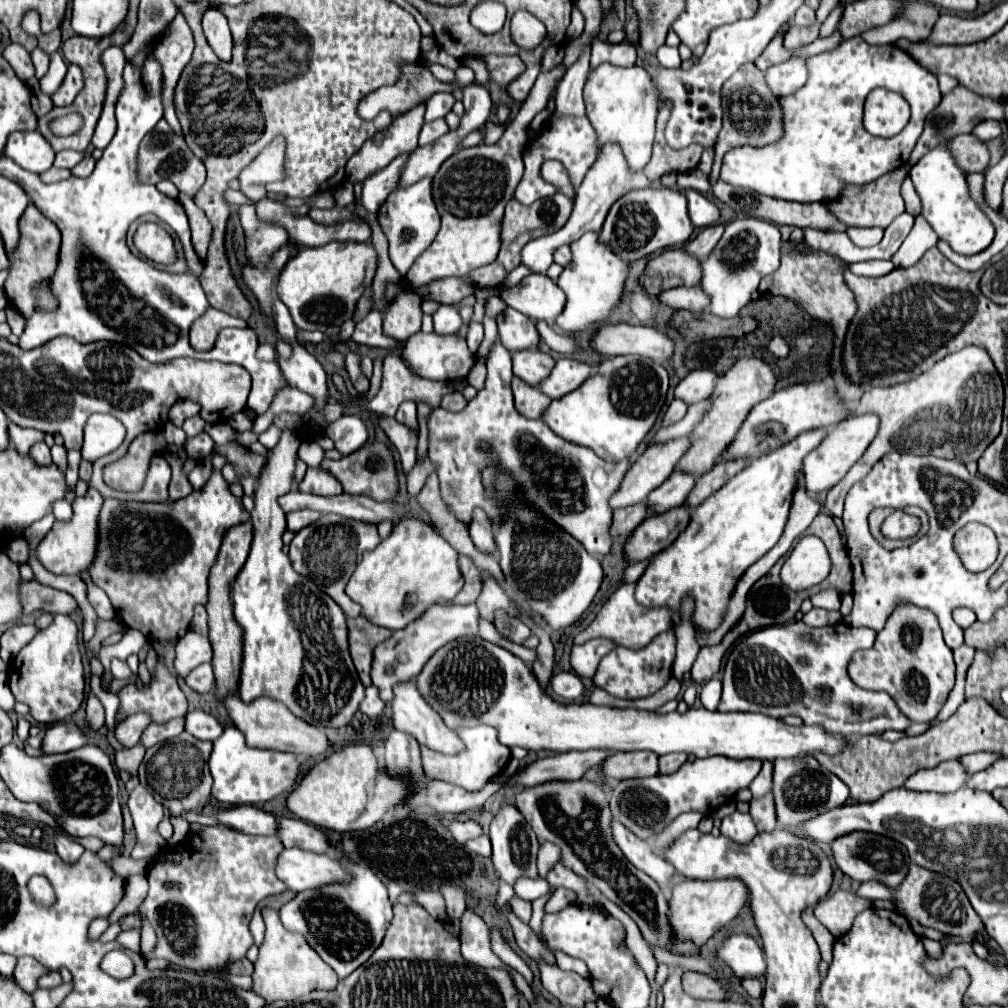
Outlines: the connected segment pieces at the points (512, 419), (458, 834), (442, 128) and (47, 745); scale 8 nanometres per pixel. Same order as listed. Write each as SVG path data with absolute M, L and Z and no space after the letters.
M497 338L487 356L485 388L477 392L465 410L447 412L443 408L435 408L429 416L429 458L437 464L443 500L463 522L471 520L475 506L483 508L487 516L493 518L493 508L485 504L481 484L481 468L489 456L477 450L477 444L485 440L493 446L501 464L505 464L505 468L513 468L513 472L529 484L533 500L545 508L545 514L551 520L557 520L561 528L577 536L589 554L599 558L607 556L613 544L613 508L609 506L609 500L619 490L629 462L623 460L621 464L609 464L593 450L561 440L543 420L529 420L521 416L513 404L509 388L511 378L511 352Z
M451 820L451 822L447 824L447 830L451 832L453 840L455 840L455 842L459 842L459 844L467 842L469 838L475 838L475 836L481 836L481 834L483 834L481 826L479 826L477 822L473 822L473 820L467 820L467 822Z
M443 118L435 120L433 124L423 124L423 130L419 134L419 146L433 144L437 138L441 138L447 132L449 132L449 126L447 126L447 122Z
M73 720L57 722L43 736L43 752L47 754L77 750L77 748L83 748L85 744L87 744L87 736Z

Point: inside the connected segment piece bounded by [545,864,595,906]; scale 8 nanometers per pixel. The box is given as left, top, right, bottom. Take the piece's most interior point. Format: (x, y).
(558, 875)

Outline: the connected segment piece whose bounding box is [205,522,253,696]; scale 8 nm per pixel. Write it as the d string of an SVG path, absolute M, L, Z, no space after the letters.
M237 524L233 526L223 540L217 564L213 566L213 572L209 576L209 604L207 614L209 614L209 640L213 644L213 670L215 670L215 680L217 680L217 692L215 696L225 696L225 692L235 692L237 690L237 680L239 680L239 668L241 668L241 628L237 628L237 622L233 620L233 608L231 608L231 582L243 568L249 548L253 542L253 524Z

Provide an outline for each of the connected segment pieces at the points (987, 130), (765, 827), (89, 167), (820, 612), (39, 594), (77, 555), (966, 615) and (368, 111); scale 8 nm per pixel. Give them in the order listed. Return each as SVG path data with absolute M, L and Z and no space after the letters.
M987 120L987 122L981 122L977 124L977 128L973 130L973 134L981 140L993 140L997 136L1001 136L1001 124L997 120Z
M769 792L769 794L761 796L761 798L753 798L749 804L751 804L749 814L753 816L759 832L769 832L769 830L777 828L777 814L775 814L773 792Z
M85 154L85 158L71 170L73 172L73 176L81 176L81 178L85 178L85 176L89 176L91 172L93 172L93 168L95 168L95 162L97 160L93 160L93 156L91 154Z
M813 608L811 612L807 612L803 616L803 622L809 626L829 626L829 624L837 624L841 622L841 614L839 612L829 612L823 608Z
M35 580L23 582L21 602L25 604L27 614L37 612L37 610L45 610L51 614L71 614L79 606L77 600L69 592L61 592L51 586L43 586Z
M89 488L89 492L83 498L77 498L73 502L73 518L67 524L55 522L53 528L47 532L47 536L37 544L35 558L53 574L79 574L79 570L89 570L89 564L93 560L93 550L97 546L97 516L99 508L103 504L103 496Z
M955 608L953 610L953 618L961 628L967 628L977 620L977 616L975 616L975 612L971 608Z
M403 62L399 80L393 86L383 86L377 92L369 94L367 100L361 100L357 111L364 120L372 120L382 110L389 110L395 116L397 112L405 112L405 108L413 108L413 104L427 100L439 90L451 92L455 88L457 86L453 84L439 82L425 66Z

